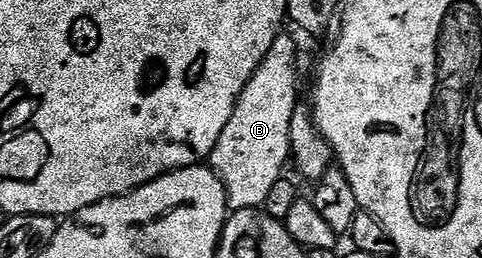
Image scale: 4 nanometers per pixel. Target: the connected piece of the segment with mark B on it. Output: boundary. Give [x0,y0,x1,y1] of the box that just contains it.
[209,33,300,212]

